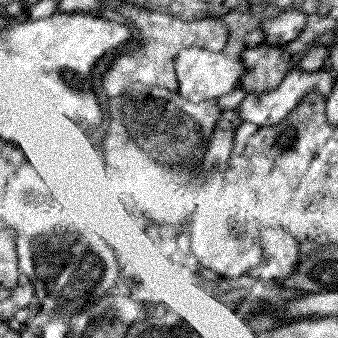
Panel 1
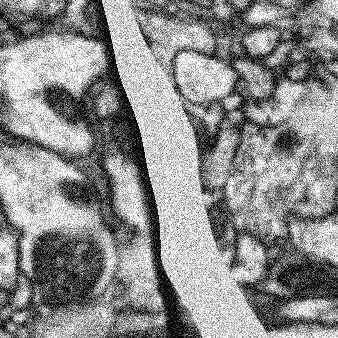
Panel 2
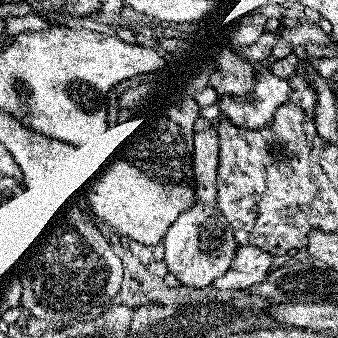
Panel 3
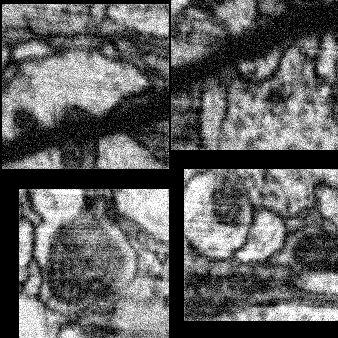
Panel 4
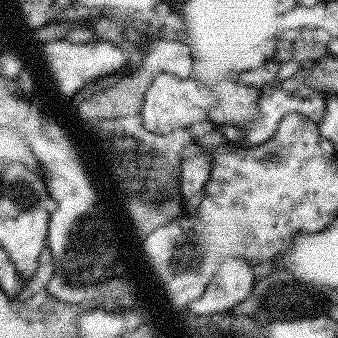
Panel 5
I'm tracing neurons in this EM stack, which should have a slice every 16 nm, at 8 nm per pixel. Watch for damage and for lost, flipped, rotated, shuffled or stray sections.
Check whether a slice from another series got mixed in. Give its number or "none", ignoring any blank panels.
none

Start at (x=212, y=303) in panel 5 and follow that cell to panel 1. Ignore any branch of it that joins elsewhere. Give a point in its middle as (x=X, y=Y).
(x=280, y=248)

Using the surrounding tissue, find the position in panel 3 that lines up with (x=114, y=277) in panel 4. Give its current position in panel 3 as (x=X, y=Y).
(x=103, y=289)

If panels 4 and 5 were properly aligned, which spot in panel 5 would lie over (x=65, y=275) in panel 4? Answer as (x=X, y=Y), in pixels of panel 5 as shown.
(x=83, y=262)

